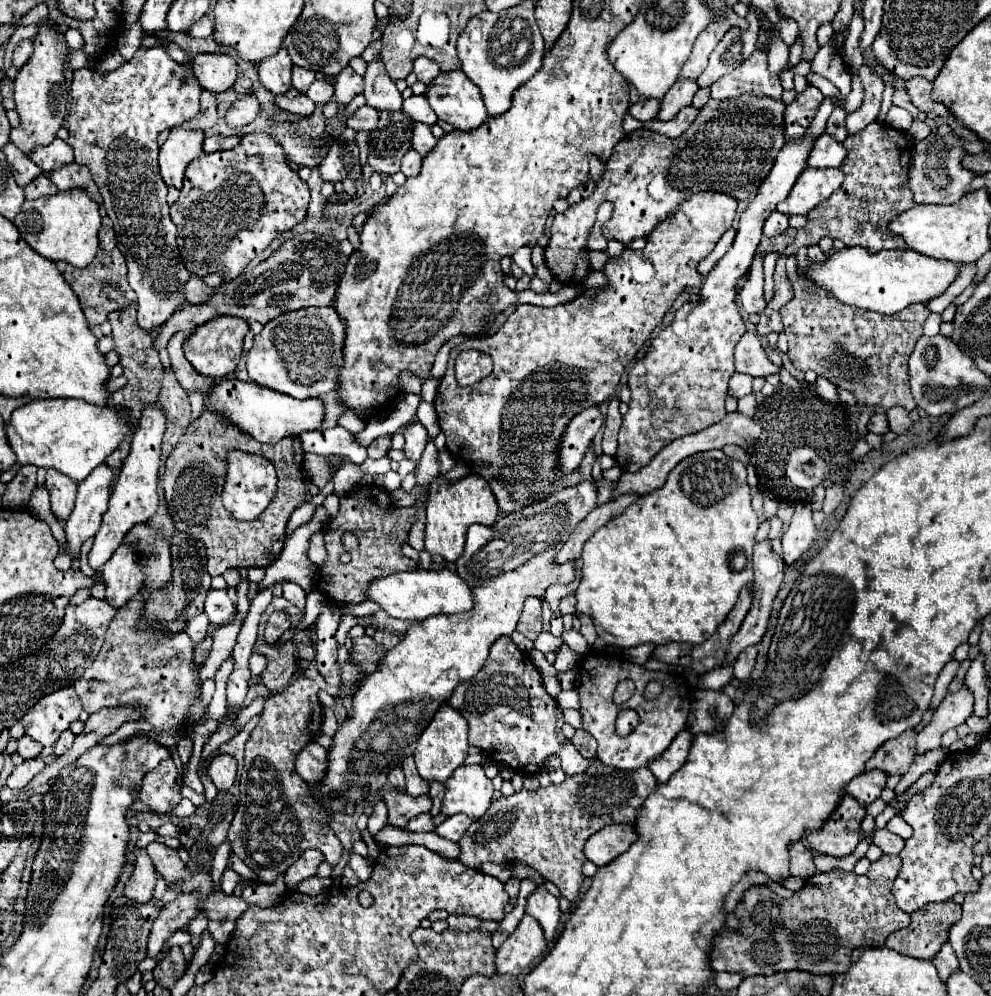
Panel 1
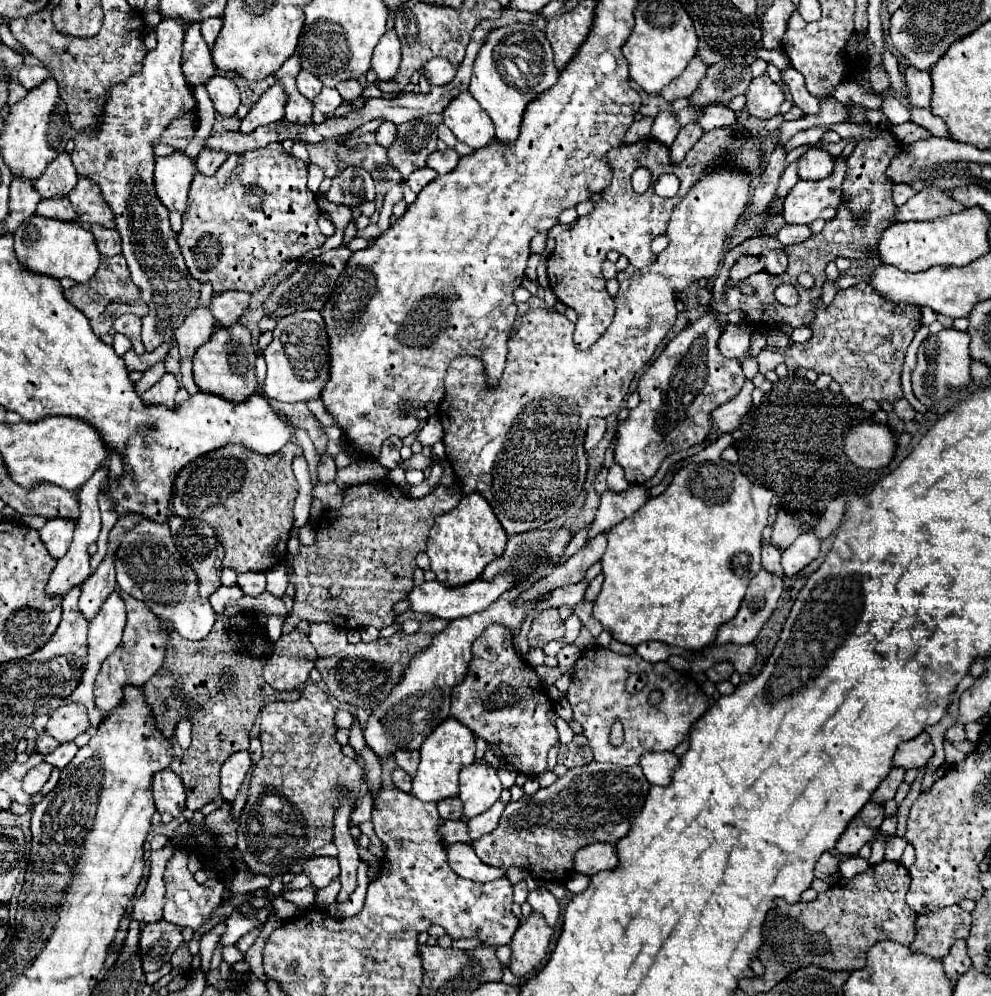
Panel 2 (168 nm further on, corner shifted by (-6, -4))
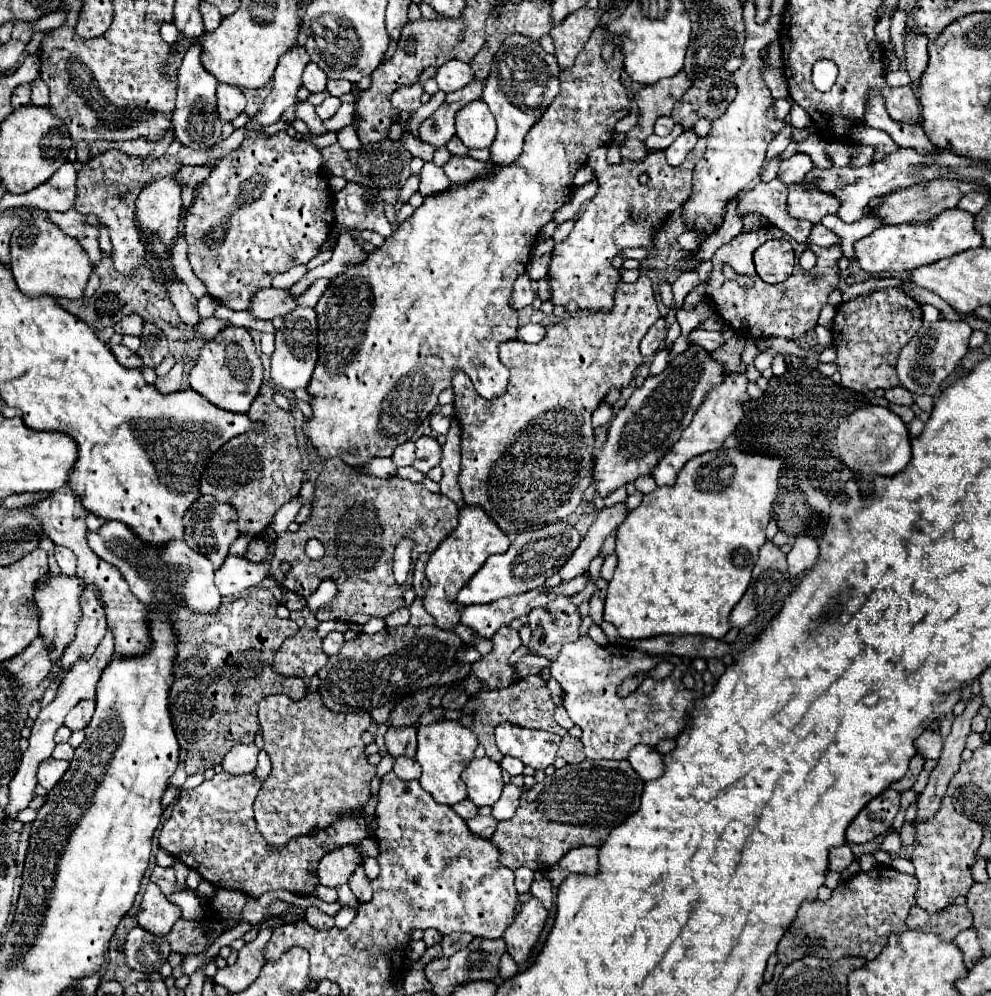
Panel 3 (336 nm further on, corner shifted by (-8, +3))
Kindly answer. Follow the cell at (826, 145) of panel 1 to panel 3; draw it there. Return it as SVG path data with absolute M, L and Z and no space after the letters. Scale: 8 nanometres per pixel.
M796 153L796 155L792 155L790 159L784 159L784 161L782 161L778 179L782 179L786 185L790 185L790 183L800 183L800 181L812 171L812 167L814 167L814 165L812 165L810 155L806 155L806 153Z

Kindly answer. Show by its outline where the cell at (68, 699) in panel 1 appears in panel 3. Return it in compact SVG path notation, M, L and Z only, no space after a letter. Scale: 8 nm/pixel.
M92 701L78 703L78 705L66 715L64 725L66 725L70 731L86 729L88 723L90 723L90 719L92 719L92 713L94 713L94 703L92 703Z

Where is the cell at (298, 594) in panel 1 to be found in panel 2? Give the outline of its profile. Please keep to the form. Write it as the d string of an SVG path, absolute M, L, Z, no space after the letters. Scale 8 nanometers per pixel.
M310 624L310 642L318 656L334 656L348 646L346 630L332 624Z

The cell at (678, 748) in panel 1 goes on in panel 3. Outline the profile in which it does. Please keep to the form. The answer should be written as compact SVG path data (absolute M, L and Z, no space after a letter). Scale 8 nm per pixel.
M636 745L630 751L628 761L644 781L664 775L664 755L650 745Z

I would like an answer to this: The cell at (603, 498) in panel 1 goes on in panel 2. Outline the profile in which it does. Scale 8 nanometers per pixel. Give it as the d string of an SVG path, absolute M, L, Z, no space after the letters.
M590 525L575 534L575 536L568 543L565 553L559 561L559 565L564 564L572 555L574 555L586 543L586 538L589 529Z

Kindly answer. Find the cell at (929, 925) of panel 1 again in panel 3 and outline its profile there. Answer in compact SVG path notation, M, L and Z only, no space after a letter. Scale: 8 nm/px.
M914 905L910 909L906 925L908 925L908 929L936 933L944 941L954 941L956 933L960 933L972 925L972 919L970 919L970 911L964 905L950 905L940 915L928 913L922 907Z

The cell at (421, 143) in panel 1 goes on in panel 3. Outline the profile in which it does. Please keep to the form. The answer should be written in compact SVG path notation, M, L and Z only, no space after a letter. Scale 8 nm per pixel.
M452 155L450 161L448 161L442 169L444 169L444 173L448 175L448 179L450 179L452 183L464 185L464 183L472 181L474 177L480 177L480 175L490 173L490 163L476 161L476 159L468 157L468 155L464 155L464 157Z

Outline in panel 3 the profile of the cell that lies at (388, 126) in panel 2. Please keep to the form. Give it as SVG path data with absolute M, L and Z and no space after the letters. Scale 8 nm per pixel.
M404 129L404 133L402 133L402 137L400 137L400 143L414 155L414 157L420 157L420 159L424 159L424 161L430 161L432 159L432 153L434 153L434 149L432 147L428 147L424 141L420 141L418 137L414 137L412 135L412 131L408 131L408 129Z

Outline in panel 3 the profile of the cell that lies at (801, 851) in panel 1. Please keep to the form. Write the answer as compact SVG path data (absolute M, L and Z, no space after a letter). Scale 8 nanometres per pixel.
M840 845L840 847L832 847L830 855L828 855L828 867L830 871L838 871L842 873L850 863L854 861L854 855L850 851L850 845Z

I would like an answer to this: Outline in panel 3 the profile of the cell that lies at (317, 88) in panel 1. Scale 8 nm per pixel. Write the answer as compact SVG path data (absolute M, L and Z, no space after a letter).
M328 95L328 97L326 97L326 99L316 107L316 113L318 113L320 119L328 119L328 117L336 115L336 111L340 109L340 105L342 105L342 101L340 101L338 97Z

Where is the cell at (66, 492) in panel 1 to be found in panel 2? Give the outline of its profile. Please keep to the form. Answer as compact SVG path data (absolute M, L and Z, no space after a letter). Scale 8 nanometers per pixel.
M54 518L42 526L40 538L54 560L60 560L70 548L72 532L74 532L74 522L66 518Z

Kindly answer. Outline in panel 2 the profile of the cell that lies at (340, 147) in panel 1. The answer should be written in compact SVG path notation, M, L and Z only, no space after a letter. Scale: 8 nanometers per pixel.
M348 166L340 172L328 190L328 200L334 204L344 204L348 208L356 208L368 200L374 200L374 182L364 168Z

